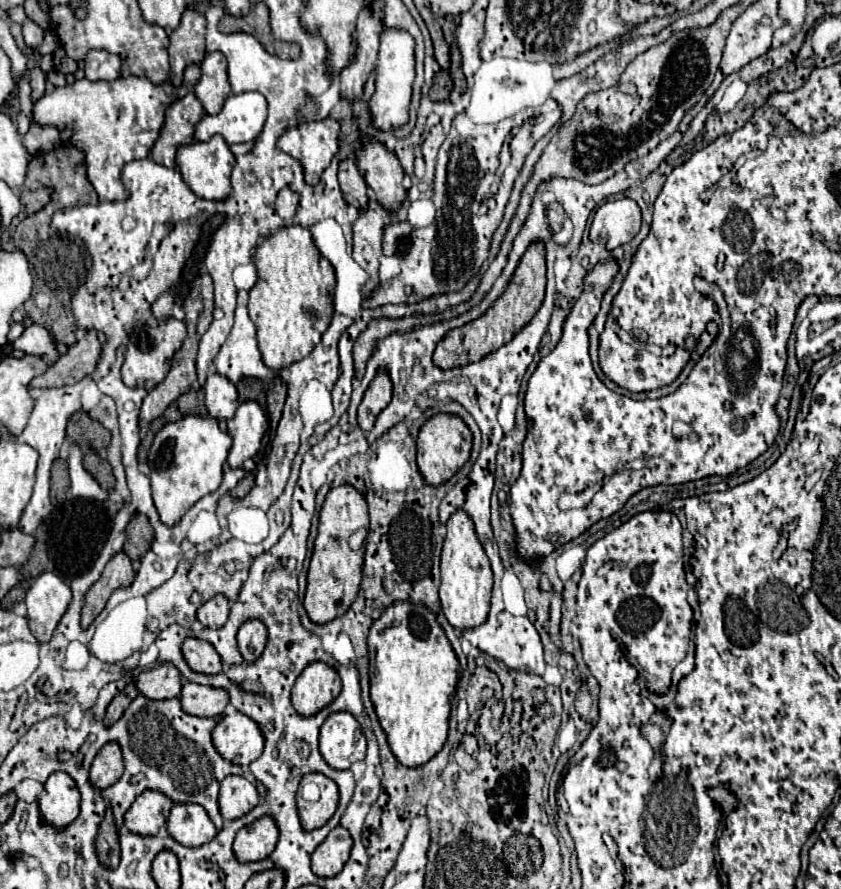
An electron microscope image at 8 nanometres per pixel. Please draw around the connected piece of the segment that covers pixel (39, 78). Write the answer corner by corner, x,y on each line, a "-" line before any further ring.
33,68
31,70
31,100
33,104
37,102
37,98
41,98
41,94
45,94
45,76
41,72
41,68

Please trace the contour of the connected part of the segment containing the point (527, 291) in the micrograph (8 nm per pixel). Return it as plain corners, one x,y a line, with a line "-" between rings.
537,242
525,252
513,274
511,284
507,286
503,296
487,310
487,314
483,314
481,318
473,320
463,328
451,330
445,336
445,340
437,344
433,354
433,364
441,370
451,370
467,366
469,362
479,362
493,350
505,346
505,342
511,342
517,330
521,330
525,322
533,320
533,314
537,314
537,310
541,308
543,298
545,298
545,248
541,242

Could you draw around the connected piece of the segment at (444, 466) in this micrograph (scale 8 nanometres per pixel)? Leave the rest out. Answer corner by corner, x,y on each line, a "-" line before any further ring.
437,414
421,430
417,438
417,466
429,486
447,482
459,468
463,468
471,454
471,432
459,416

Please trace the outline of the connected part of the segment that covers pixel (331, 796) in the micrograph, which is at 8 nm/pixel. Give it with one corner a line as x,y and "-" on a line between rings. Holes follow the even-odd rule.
305,774
299,784
299,792
297,792
297,808
299,808
299,820
301,820
303,830
313,832
313,830
325,826
325,822
333,816
337,802
339,802
339,790
333,780
329,780
323,774
-
307,782
315,782
321,788
321,798
313,804
309,804
301,798
301,788

